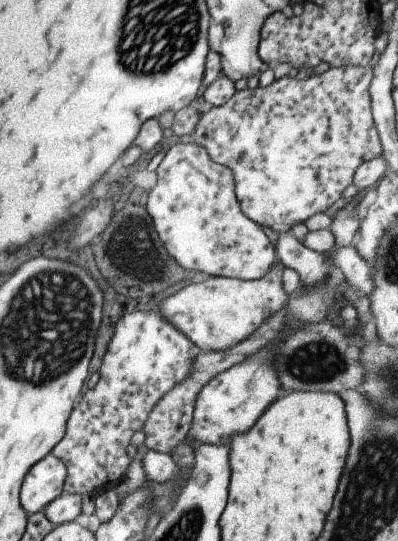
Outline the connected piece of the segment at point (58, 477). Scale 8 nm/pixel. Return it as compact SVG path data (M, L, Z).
M54 453L40 459L30 468L21 487L20 503L24 511L32 515L60 497L67 477L66 465Z

